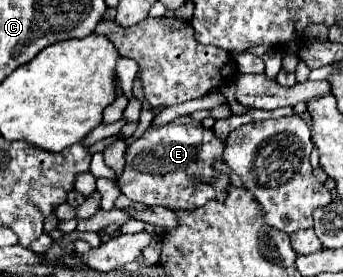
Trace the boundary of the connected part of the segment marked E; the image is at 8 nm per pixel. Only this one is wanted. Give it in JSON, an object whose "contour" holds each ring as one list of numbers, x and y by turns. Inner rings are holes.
{"contour":[[179,117,159,129,147,129,143,137,127,147,127,163,119,177,119,187,131,201,141,201,149,207,161,205,171,211,193,211,207,201,223,201,231,179,227,173,219,173,213,165,223,159,225,143,227,141,217,137,213,129,205,129,189,117]]}

